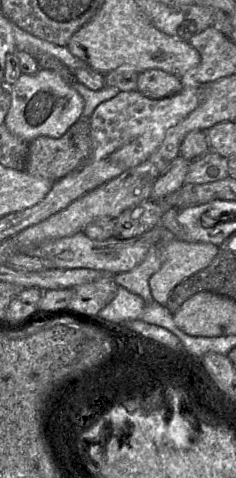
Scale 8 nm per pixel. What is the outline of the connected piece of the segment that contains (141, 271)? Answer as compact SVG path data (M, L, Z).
M154 244L150 247L145 259L134 269L114 275L114 280L128 291L140 296L146 304L154 301L149 279L163 264L163 247L166 244Z

